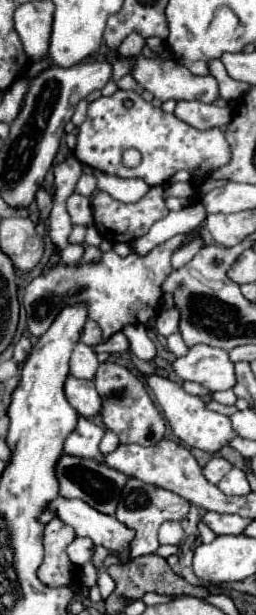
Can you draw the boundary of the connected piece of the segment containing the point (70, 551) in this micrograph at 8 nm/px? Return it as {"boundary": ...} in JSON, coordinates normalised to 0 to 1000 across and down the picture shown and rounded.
{"boundary":[[[293,875],[262,888],[262,904],[293,920],[324,920],[332,914],[355,911],[355,894],[363,894],[363,881],[348,875]]]}

